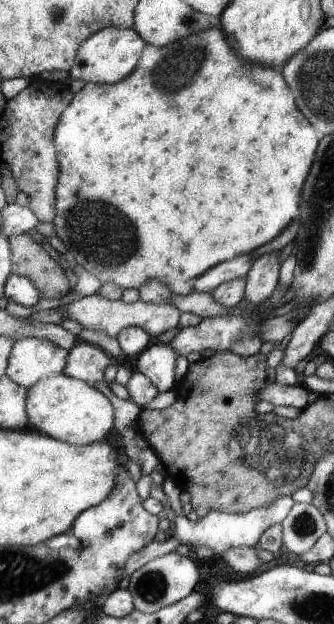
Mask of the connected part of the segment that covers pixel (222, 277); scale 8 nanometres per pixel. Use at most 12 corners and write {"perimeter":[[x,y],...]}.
{"perimeter":[[251,254],[210,267],[193,282],[197,292],[214,291],[221,283],[245,277]]}

